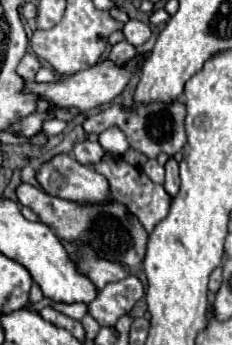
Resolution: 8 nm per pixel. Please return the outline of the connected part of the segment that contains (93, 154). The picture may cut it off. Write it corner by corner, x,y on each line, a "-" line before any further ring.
86,140
86,142
76,142
72,154
82,164
94,164
104,156
104,150
102,150
102,146
98,142
88,142

